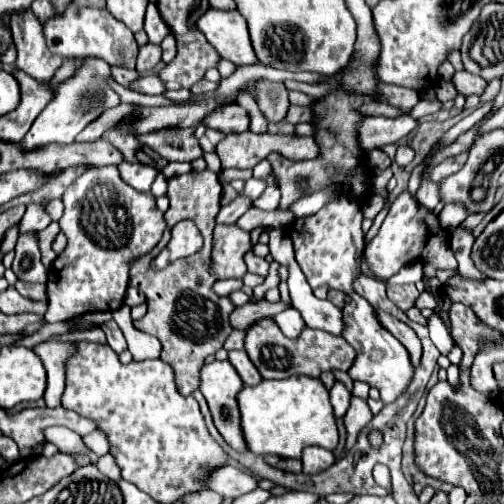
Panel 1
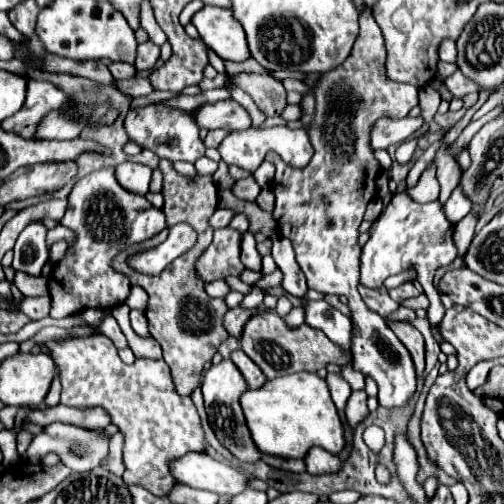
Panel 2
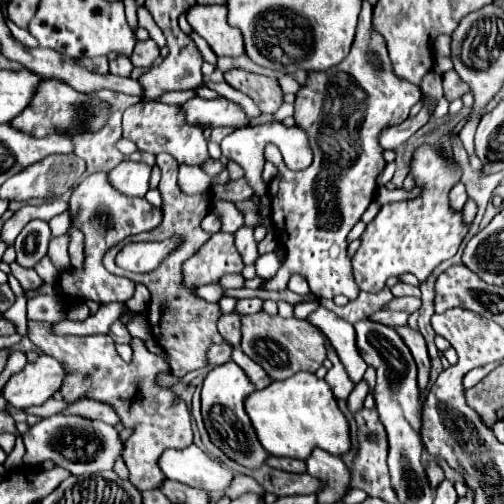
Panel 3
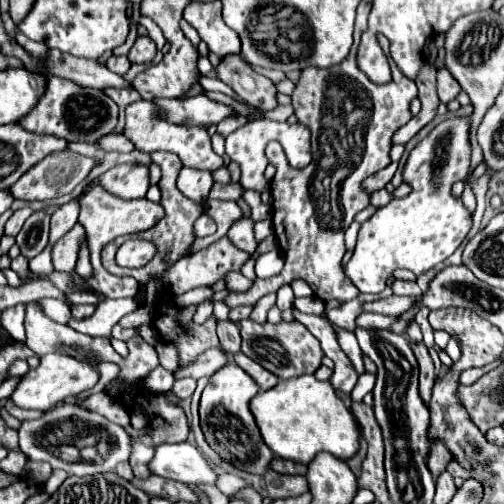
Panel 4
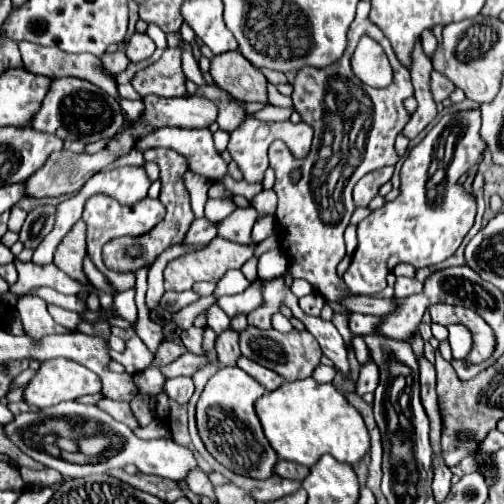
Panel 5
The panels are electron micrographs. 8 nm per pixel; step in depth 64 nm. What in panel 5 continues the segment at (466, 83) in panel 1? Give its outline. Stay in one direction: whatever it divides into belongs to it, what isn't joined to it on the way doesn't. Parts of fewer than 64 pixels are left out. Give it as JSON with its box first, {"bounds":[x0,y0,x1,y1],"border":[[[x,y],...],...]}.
{"bounds":[432,72,456,102],"border":[[[432,72],[432,94],[434,94],[434,100],[436,102],[442,102],[442,100],[446,100],[454,90],[456,90],[456,86],[446,78],[446,76],[440,76],[440,72]]]}

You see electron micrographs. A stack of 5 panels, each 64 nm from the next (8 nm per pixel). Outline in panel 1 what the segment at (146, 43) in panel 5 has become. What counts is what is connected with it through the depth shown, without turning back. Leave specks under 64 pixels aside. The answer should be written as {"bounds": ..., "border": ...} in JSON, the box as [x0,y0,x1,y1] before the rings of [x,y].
{"bounds":[136,44,162,72],"border":[[[146,44],[146,46],[142,46],[140,52],[138,52],[136,70],[138,70],[138,72],[152,70],[160,60],[162,60],[162,50],[160,50],[160,46],[156,46],[156,44]]]}

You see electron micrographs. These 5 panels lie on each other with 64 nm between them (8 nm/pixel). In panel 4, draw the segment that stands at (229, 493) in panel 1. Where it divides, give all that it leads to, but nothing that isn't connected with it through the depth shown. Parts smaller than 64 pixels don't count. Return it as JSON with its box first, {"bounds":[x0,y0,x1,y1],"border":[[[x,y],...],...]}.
{"bounds":[150,444,218,488],"border":[[[162,444],[150,462],[154,474],[188,484],[196,488],[198,484],[216,486],[218,472],[212,462],[194,444]]]}

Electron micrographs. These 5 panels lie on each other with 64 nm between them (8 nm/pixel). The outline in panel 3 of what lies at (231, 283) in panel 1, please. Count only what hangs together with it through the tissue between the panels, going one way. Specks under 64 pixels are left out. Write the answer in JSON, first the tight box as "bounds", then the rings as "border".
{"bounds":[196,282,224,302],"border":[[[216,282],[216,284],[206,284],[206,286],[200,286],[196,290],[196,294],[208,302],[218,302],[222,296],[224,296],[224,288]]]}

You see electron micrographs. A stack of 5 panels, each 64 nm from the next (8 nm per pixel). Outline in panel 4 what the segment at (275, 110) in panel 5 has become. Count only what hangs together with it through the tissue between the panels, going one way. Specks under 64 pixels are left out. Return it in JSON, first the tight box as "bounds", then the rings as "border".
{"bounds":[264,104,294,122],"border":[[[288,104],[288,106],[278,106],[276,110],[270,110],[270,112],[264,112],[264,118],[268,118],[268,120],[278,120],[278,122],[284,122],[288,116],[292,116],[294,114],[294,110],[292,110],[292,106]]]}

